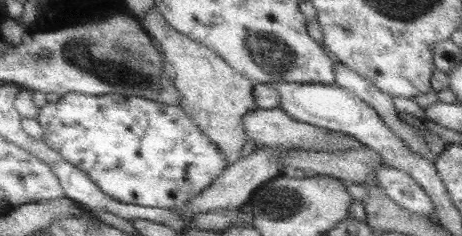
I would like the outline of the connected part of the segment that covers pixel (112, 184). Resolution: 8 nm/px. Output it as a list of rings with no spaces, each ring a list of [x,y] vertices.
[[[69,92],[56,103],[47,102],[36,117],[51,149],[85,171],[103,193],[145,207],[173,208],[200,194],[219,177],[225,166],[225,154],[199,131],[196,123],[179,106],[166,105],[141,97],[125,95],[85,95]]]

